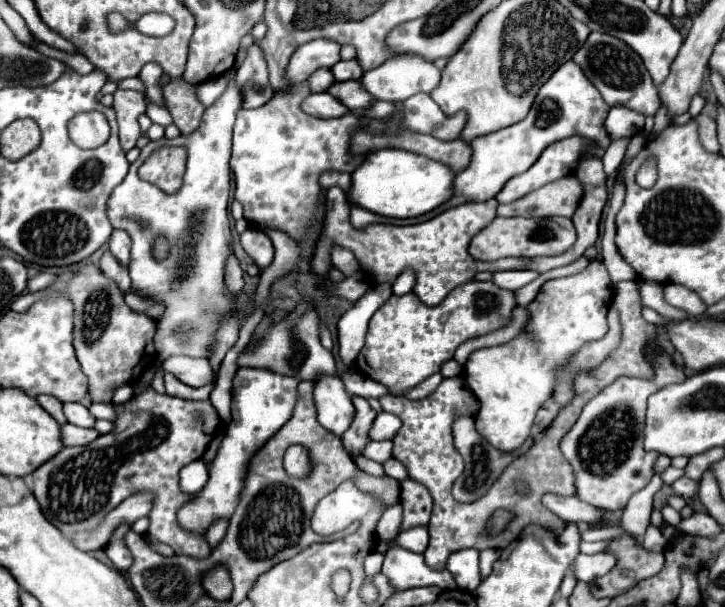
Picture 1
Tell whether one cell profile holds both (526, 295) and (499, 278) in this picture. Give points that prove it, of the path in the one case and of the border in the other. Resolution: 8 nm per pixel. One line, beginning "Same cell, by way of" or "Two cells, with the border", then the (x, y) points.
Two cells, with the border (515, 291), (520, 290), (521, 288), (523, 288), (523, 286), (526, 286), (531, 282), (534, 282), (541, 274)

